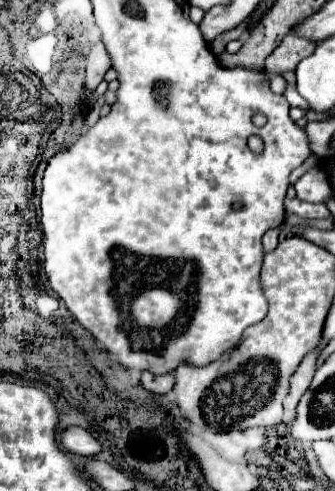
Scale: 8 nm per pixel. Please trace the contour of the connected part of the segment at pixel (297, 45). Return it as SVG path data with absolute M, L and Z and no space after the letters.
M286 35L284 41L274 49L274 53L266 59L266 73L282 75L284 71L294 71L296 65L306 57L312 55L314 43L296 37L296 35Z

